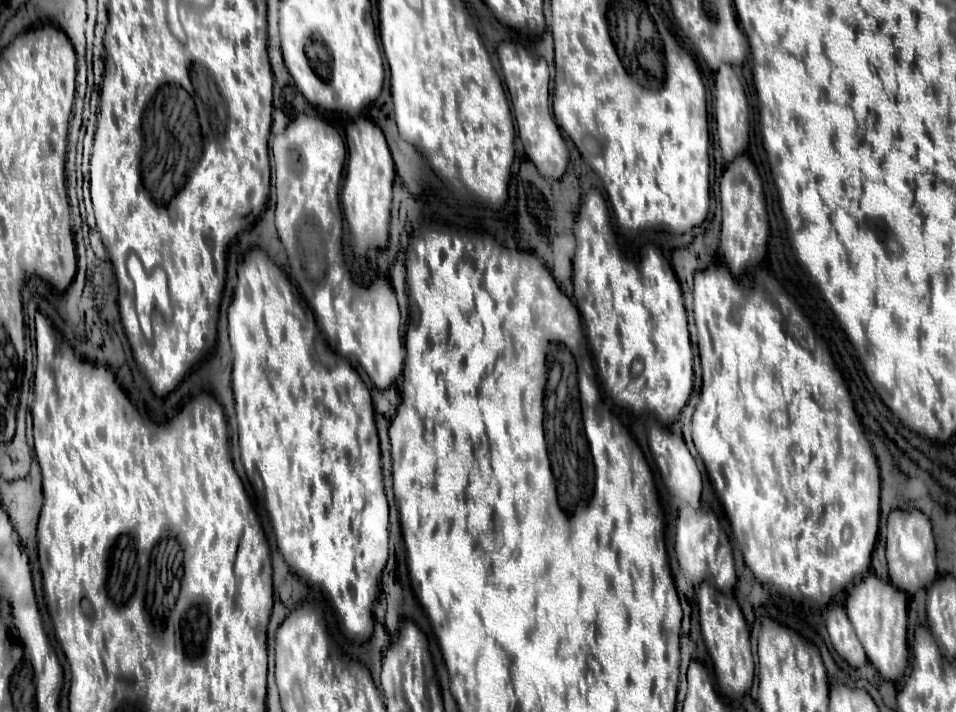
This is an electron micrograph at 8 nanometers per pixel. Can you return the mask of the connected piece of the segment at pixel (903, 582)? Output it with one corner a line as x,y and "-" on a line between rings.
919,510
911,512
891,512
887,520
887,566
889,582
897,584
907,596
915,596
917,590
929,588
937,578
935,566
935,540
931,532
931,522

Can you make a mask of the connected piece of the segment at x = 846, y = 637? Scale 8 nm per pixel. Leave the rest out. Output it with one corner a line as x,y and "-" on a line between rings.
831,604
827,610
827,632
829,632
829,638
831,638
835,652
851,668
861,668
867,664
865,650
863,650
861,642
857,640
845,610
839,604

